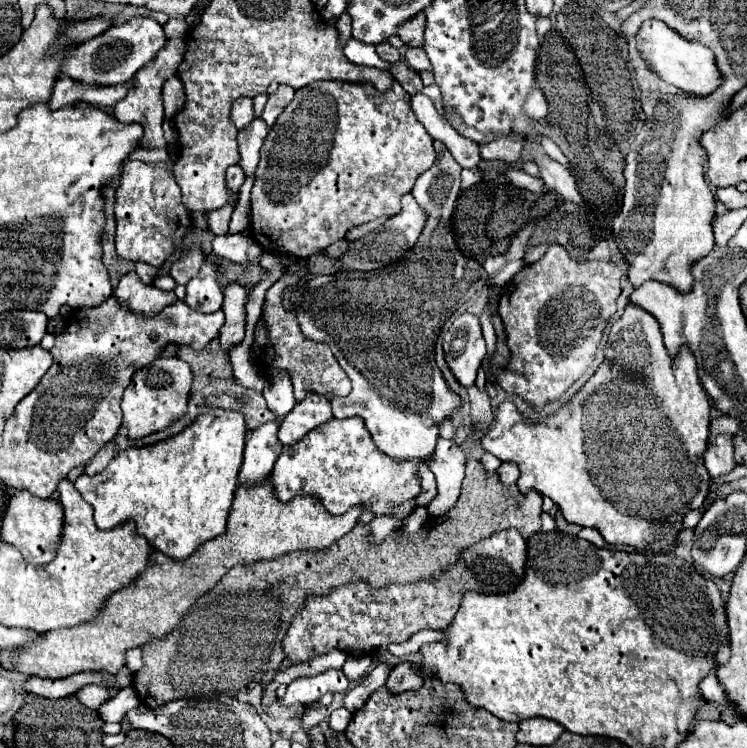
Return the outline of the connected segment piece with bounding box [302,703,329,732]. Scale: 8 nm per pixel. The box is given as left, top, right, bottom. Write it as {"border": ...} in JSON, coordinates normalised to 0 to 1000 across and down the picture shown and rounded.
{"border":[[[422,940],[412,947],[404,960],[407,965],[407,976],[412,979],[422,968],[426,968],[430,963],[439,963],[440,955],[436,945]]]}

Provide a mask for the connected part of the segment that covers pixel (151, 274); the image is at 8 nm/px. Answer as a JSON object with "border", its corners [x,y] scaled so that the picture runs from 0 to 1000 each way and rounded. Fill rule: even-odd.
{"border":[[[182,350],[181,352],[181,362],[185,366],[186,372],[190,377],[195,380],[202,380],[207,372],[207,361],[210,358],[201,356],[191,350]]]}

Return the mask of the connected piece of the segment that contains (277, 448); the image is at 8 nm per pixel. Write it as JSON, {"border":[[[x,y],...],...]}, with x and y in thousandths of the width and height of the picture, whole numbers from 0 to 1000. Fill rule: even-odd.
{"border":[[[364,561],[332,578],[329,599],[327,599],[327,618],[321,626],[324,647],[343,647],[364,631],[367,618],[378,604],[378,594],[372,588],[372,572],[375,567]]]}

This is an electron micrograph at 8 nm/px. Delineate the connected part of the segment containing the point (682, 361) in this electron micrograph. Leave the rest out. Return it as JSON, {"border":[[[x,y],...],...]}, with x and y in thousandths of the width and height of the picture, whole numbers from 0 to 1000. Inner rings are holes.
{"border":[[[841,406],[814,444],[809,484],[790,508],[739,556],[720,564],[699,561],[710,559],[685,535],[675,535],[661,545],[661,559],[643,586],[651,604],[696,626],[696,658],[715,652],[736,663],[760,698],[801,706],[817,730],[846,730],[859,741],[905,735],[916,690],[937,679],[948,663],[950,636],[942,626],[942,604],[950,580],[950,537],[934,508],[926,471],[913,465],[908,479],[900,481],[889,465],[881,428],[873,420]]]}

